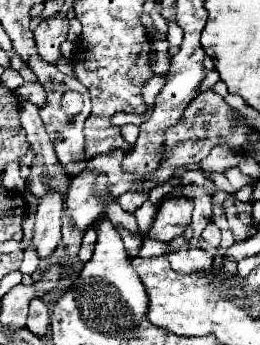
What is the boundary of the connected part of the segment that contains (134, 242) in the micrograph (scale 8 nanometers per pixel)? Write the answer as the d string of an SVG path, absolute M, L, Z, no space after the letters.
M116 227L116 230L121 236L128 255L130 255L130 257L136 257L136 255L138 255L138 249L143 245L142 238L139 235L130 233L130 231L124 231L123 227Z

